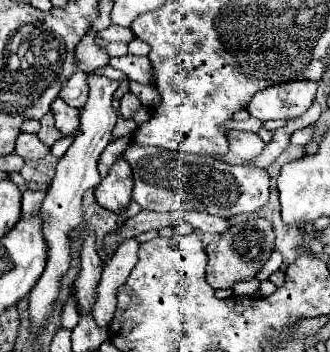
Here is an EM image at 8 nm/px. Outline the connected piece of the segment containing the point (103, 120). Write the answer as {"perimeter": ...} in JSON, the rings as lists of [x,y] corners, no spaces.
{"perimeter":[[[89,73],[87,75],[87,85],[89,85],[89,99],[87,103],[79,109],[79,129],[77,135],[73,137],[71,147],[67,149],[67,153],[59,159],[57,169],[55,169],[55,177],[53,183],[47,191],[47,197],[41,205],[41,215],[47,219],[43,233],[45,233],[45,241],[49,247],[49,259],[47,259],[47,267],[41,275],[41,279],[37,281],[37,285],[31,291],[31,299],[29,299],[29,315],[33,321],[35,329],[41,329],[45,325],[47,315],[53,311],[53,301],[59,297],[59,281],[61,277],[67,273],[69,269],[69,239],[67,233],[71,229],[75,229],[81,219],[83,219],[83,209],[81,209],[81,195],[91,189],[97,187],[101,177],[97,171],[97,161],[99,155],[103,153],[103,149],[109,145],[111,141],[111,131],[117,123],[117,113],[111,107],[111,99],[113,93],[117,89],[117,81],[107,79],[103,75],[97,73]]]}

